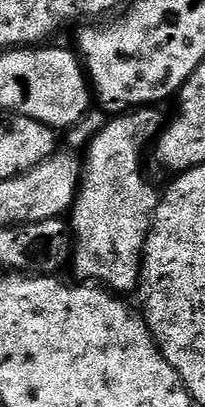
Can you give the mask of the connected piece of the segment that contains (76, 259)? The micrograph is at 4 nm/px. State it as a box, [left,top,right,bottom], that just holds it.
[69,108,165,295]

